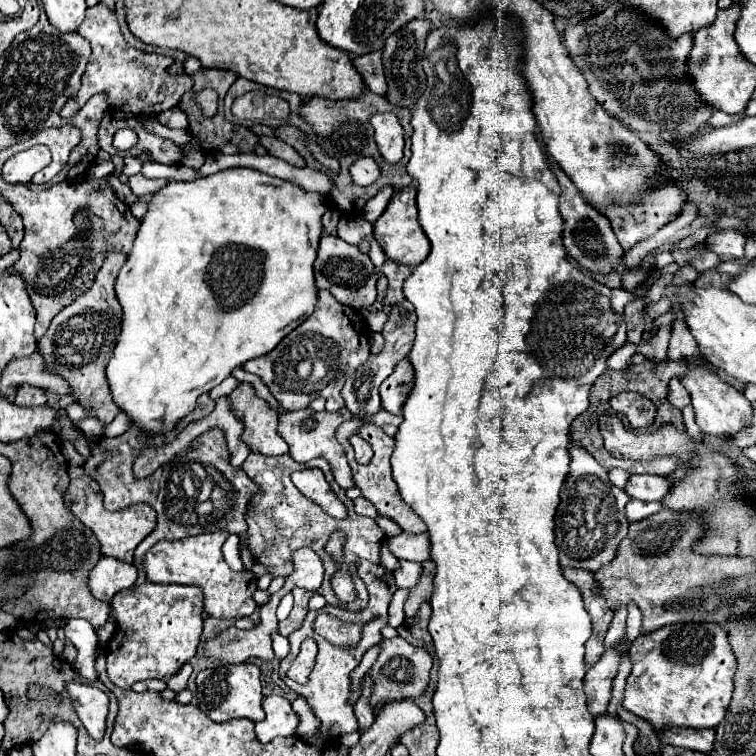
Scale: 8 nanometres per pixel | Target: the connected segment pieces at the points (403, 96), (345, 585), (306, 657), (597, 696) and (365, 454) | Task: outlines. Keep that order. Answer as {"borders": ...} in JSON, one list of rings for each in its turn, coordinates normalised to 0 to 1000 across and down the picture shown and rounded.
{"borders":[[[[557,20],[557,22],[549,22],[546,28],[541,28],[538,33],[533,33],[517,49],[512,49],[509,62],[507,62],[507,94],[509,94],[512,112],[515,112],[512,134],[517,139],[546,147],[554,128],[560,126],[562,112],[565,112],[565,102],[557,89],[557,81],[560,81],[560,67],[562,67],[562,52],[570,44],[570,38],[573,38],[570,28],[562,20]]],[[[451,745],[451,753],[443,758],[443,763],[438,766],[438,771],[440,771],[440,782],[443,782],[443,787],[446,787],[448,795],[464,798],[464,795],[472,792],[472,782],[467,776],[464,761],[459,758],[459,753],[456,753],[454,745]]],[[[401,848],[396,865],[385,877],[385,885],[380,888],[380,896],[390,898],[393,903],[406,901],[409,888],[417,880],[417,864],[419,864],[419,851],[417,848]]],[[[803,858],[800,866],[776,888],[774,893],[774,919],[776,935],[784,948],[795,948],[803,943],[803,933],[808,925],[808,906],[816,893],[819,866],[811,858]]],[[[471,574],[466,575],[462,583],[470,595],[471,608],[476,614],[487,614],[493,603],[491,589]]]]}

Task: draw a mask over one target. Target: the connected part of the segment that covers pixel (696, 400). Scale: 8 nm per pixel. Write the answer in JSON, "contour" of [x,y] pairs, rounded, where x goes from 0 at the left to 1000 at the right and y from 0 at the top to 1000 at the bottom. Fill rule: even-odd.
{"contour":[[[903,478],[909,483],[909,493],[901,499],[901,509],[911,517],[914,536],[919,541],[919,554],[927,573],[943,575],[972,575],[978,567],[993,560],[993,533],[985,528],[983,517],[972,515],[967,507],[956,504],[935,478]]]}

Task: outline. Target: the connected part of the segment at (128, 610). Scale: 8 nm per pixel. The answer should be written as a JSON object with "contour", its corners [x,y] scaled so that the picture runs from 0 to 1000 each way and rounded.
{"contour":[[[189,771],[152,784],[149,816],[155,832],[142,851],[142,893],[155,909],[173,911],[179,901],[231,893],[258,866],[269,832],[269,790],[258,776]]]}

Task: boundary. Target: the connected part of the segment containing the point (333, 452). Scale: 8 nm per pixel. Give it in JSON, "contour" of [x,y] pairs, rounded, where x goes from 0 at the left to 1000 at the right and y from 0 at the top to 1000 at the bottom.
{"contour":[[[454,538],[451,544],[443,544],[443,546],[435,546],[435,544],[411,544],[411,541],[393,541],[393,544],[374,544],[369,549],[369,562],[366,562],[366,573],[380,583],[382,589],[382,602],[393,610],[393,612],[406,612],[417,604],[427,604],[435,615],[438,615],[438,623],[440,623],[440,631],[443,636],[454,644],[454,647],[462,647],[462,644],[470,644],[467,636],[464,636],[464,620],[462,620],[462,612],[459,612],[459,604],[456,604],[456,597],[454,591],[443,583],[443,567],[446,562],[451,562],[454,557],[464,554],[464,544],[459,538]]]}

